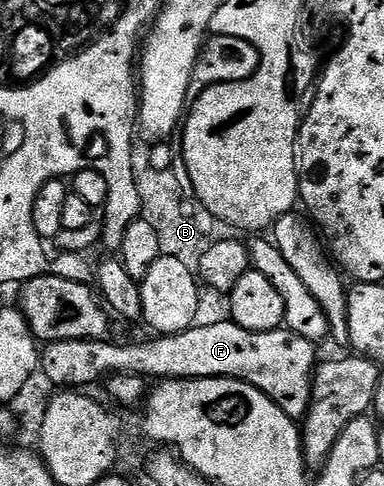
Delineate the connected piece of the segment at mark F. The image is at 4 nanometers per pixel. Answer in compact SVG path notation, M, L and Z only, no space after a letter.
M230 319L215 321L212 325L196 323L191 328L159 335L156 341L143 341L140 345L110 345L110 340L97 341L52 341L42 350L41 373L47 376L55 387L83 387L94 381L102 382L115 373L132 373L134 376L146 379L186 379L189 377L232 377L238 381L257 387L270 401L275 402L292 419L302 419L307 416L311 405L311 379L317 368L315 361L316 342L297 335L291 329L280 327L273 331L245 331L245 327L236 325Z

